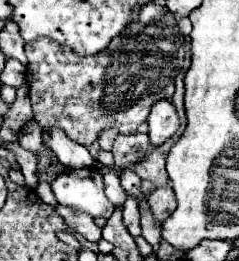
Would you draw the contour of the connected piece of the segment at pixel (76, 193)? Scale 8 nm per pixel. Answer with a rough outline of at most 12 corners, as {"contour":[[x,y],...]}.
{"contour":[[96,168],[50,178],[60,204],[104,218],[114,204]]}

